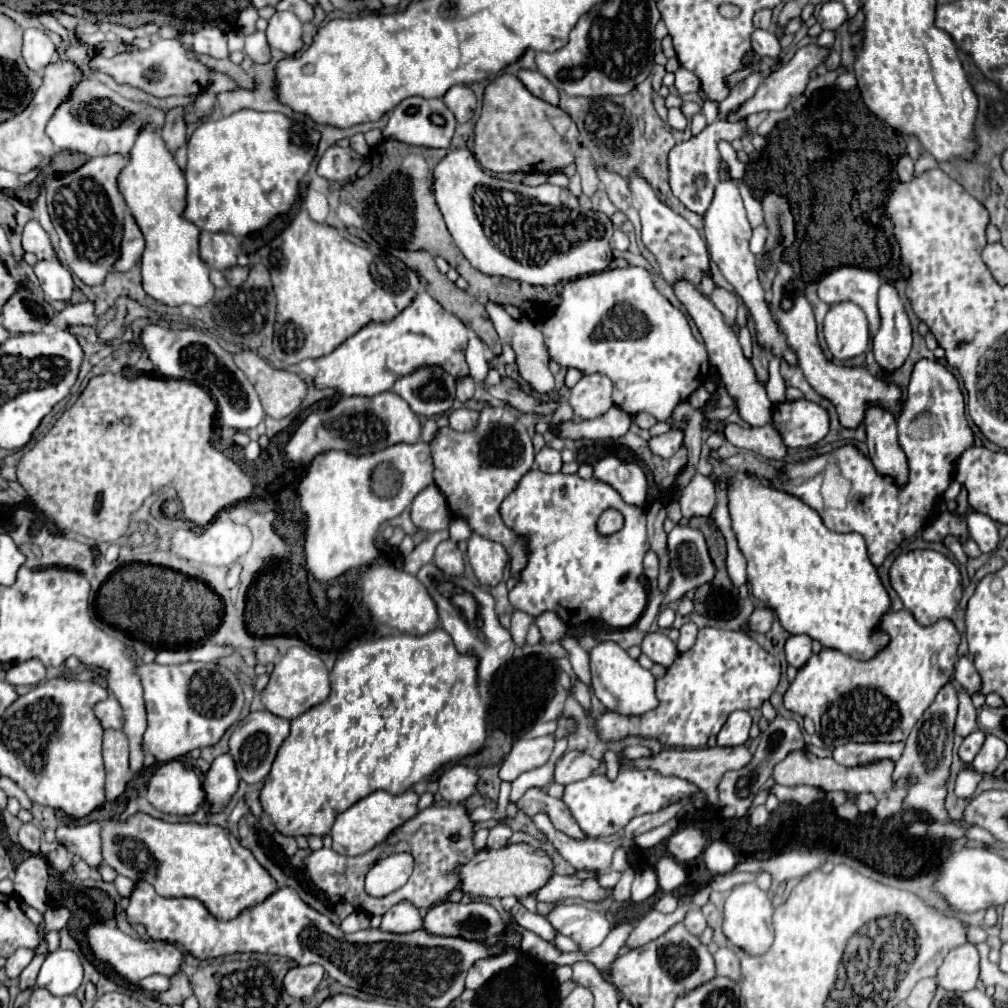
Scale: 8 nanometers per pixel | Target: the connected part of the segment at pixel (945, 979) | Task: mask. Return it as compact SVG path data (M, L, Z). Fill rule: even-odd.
M972 942L948 952L938 970L938 984L946 990L972 990L978 984L980 954Z

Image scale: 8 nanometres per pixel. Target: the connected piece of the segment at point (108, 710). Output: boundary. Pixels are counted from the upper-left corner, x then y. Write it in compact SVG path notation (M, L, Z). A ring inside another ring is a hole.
M108 696L106 700L98 702L94 706L94 714L100 720L102 728L122 728L122 708L114 696Z

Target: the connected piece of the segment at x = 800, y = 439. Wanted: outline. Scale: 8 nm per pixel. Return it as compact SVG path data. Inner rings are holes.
M800 398L774 404L772 424L778 428L788 448L808 448L828 434L830 416L826 408Z

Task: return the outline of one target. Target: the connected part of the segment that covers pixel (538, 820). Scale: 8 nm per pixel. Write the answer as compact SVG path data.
M536 814L534 824L546 836L546 840L560 852L560 856L568 864L572 864L576 870L578 868L594 868L598 874L604 874L610 870L612 854L616 850L612 842L604 842L600 838L570 840L566 834L558 832L552 826L552 822L546 814Z

